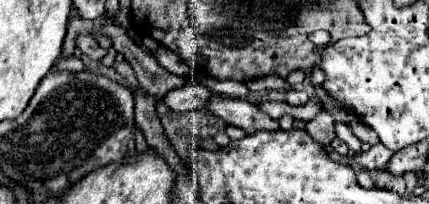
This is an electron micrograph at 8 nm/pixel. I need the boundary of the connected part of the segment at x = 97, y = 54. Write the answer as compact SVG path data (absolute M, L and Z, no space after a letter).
M80 34L80 36L76 36L76 48L78 48L82 54L90 56L92 60L102 60L102 58L106 56L106 50L100 48L98 42L96 42L90 34Z

